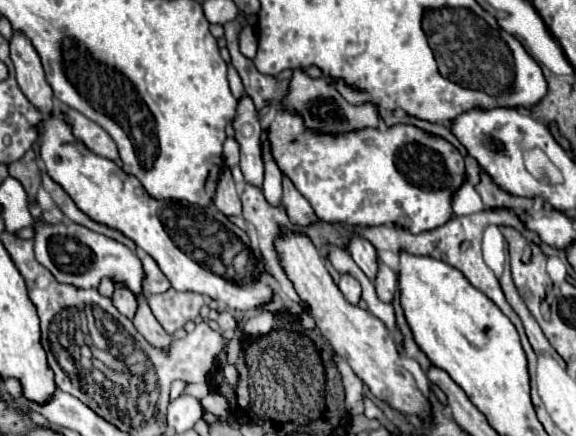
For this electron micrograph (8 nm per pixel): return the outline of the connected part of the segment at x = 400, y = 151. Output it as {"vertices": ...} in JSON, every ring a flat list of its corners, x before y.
{"vertices":[[280,107,276,111,276,117,274,121,270,123,268,127,268,139,270,139,270,151,272,151,272,157,274,157,274,163,280,167,282,175,286,175,294,187,308,199,308,203,312,205,314,213,318,215,320,221,328,221,328,223,342,223,342,225,354,225,354,227,378,227,378,225,398,225,402,227,404,231,408,233,422,233,422,231,430,231,430,229,436,229,440,225,444,225,446,221,450,221,454,217,454,211,452,211,452,197,454,193,462,187,462,183,466,181,466,167,464,167,464,157,460,155,460,151,448,143,446,139,442,137,436,137,436,135,430,135,414,125,404,125,404,123,398,123,398,125,392,125,388,127,386,131,384,129,360,129,360,131,348,131,348,133,342,133,342,135,332,135,332,133,322,133,322,131,316,131,316,129,308,129,304,125,304,119,302,115,296,115,292,109,286,109,286,107]]}

